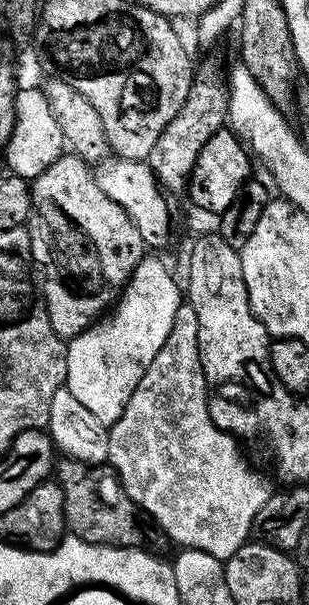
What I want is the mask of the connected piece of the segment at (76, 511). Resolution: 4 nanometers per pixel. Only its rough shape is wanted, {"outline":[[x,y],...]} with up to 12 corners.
{"outline":[[61,456],[64,527],[91,545],[169,548],[115,469]]}

